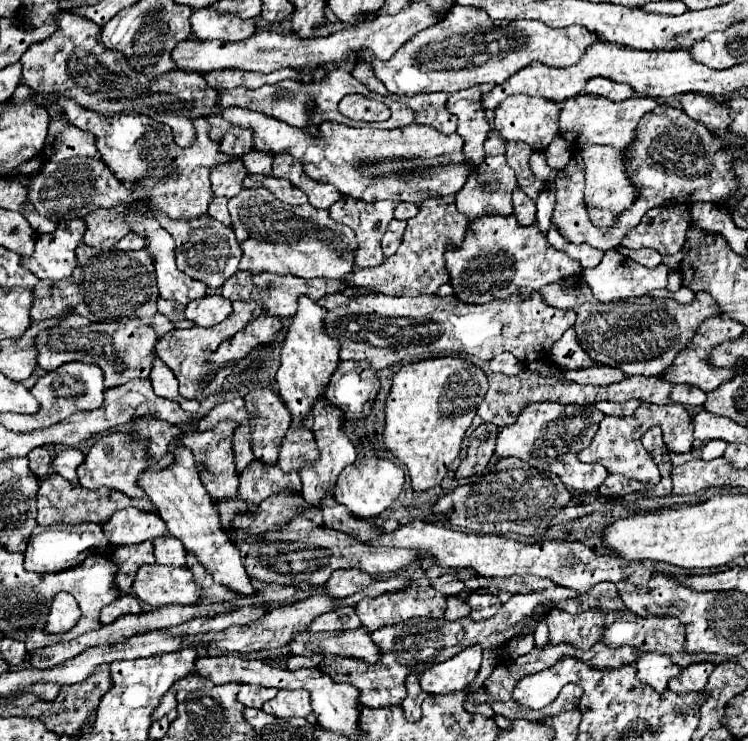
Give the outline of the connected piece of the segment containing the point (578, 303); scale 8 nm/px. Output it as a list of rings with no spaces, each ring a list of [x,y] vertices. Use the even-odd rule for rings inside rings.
[[[581,275],[547,285],[541,289],[541,295],[553,307],[575,309],[575,331],[587,355],[601,365],[621,369],[625,375],[665,373],[677,353],[687,347],[687,343],[691,343],[697,327],[705,319],[721,315],[717,301],[705,291],[695,293],[695,299],[691,303],[651,297],[631,297],[617,303],[599,303],[591,295],[591,289]]]

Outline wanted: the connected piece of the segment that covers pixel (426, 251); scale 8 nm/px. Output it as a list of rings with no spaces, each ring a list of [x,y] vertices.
[[[429,197],[421,203],[419,215],[407,221],[407,231],[403,235],[403,243],[399,251],[385,259],[377,267],[357,269],[349,275],[347,283],[359,287],[371,287],[377,293],[387,295],[431,295],[441,285],[449,283],[449,273],[445,267],[445,251],[451,247],[459,247],[467,233],[467,217],[461,215],[455,205],[441,205],[437,197]]]

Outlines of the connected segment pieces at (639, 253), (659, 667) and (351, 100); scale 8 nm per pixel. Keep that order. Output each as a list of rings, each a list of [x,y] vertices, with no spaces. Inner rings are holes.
[[[619,247],[619,251],[625,257],[633,259],[633,261],[637,261],[637,263],[649,267],[649,269],[655,269],[659,265],[659,253],[655,249],[625,249],[625,247]]]
[[[643,653],[637,659],[637,673],[635,677],[649,685],[653,691],[663,693],[667,689],[667,681],[675,675],[679,675],[681,667],[675,665],[667,655],[659,653]]]
[[[345,95],[339,101],[339,111],[345,117],[364,122],[379,122],[390,118],[390,109],[380,101],[367,99],[363,95]]]

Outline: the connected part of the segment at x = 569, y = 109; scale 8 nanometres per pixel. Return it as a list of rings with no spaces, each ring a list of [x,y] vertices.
[[[575,95],[567,101],[563,101],[563,107],[559,111],[559,135],[571,143],[599,143],[599,145],[611,145],[617,149],[627,147],[635,139],[635,127],[639,119],[651,111],[657,105],[655,99],[647,96],[636,96],[621,103],[593,97],[593,95]]]

